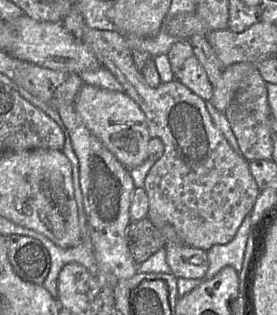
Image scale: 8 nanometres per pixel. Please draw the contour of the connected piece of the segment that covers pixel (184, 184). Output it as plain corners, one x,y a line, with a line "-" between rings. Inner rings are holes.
84,20
84,26
80,32
80,35
77,36
77,39
81,40
93,52
93,54
102,66
109,69
115,75
118,81
122,84
124,88
124,93
126,93
130,98
132,98
144,112
151,138
159,138
164,144
164,153
162,157
158,159
151,167
144,181
144,188
149,199
148,218
151,220
151,222
157,227
163,225
164,222
172,224
175,227
179,236
187,245
201,248
206,251
208,251
213,245
226,244
230,242
238,231
246,215
251,213
256,199
260,193
260,190
250,172
249,161
247,161
242,155
239,155
232,149
223,134
215,126
206,108
205,101
176,79
167,83
162,82
156,88
150,87
146,83
143,76
138,71
135,65
132,50
128,45
126,37
117,31
100,31
96,29
91,29
85,25

